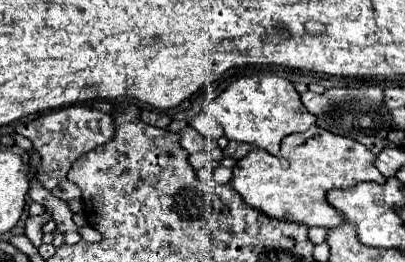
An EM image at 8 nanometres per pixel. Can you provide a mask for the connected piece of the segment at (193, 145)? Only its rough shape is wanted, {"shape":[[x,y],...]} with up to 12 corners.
{"shape":[[195,128],[181,130],[181,146],[189,152],[203,150],[203,136]]}

